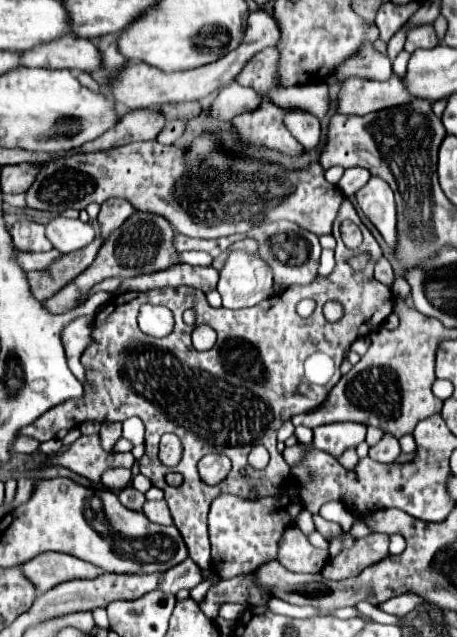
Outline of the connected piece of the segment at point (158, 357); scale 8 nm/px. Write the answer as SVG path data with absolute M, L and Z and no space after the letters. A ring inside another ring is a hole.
M349 199L343 201L339 215L333 223L333 235L337 239L335 247L335 269L329 277L317 277L309 285L293 285L281 295L273 295L267 301L257 303L257 307L245 309L213 309L205 293L193 287L161 287L153 291L129 291L113 297L111 307L101 309L95 317L93 325L93 343L81 355L81 363L87 369L87 379L95 383L91 391L89 385L83 385L85 399L77 403L77 399L69 399L69 403L59 403L51 407L37 423L31 423L21 429L21 435L33 437L37 441L55 439L59 429L71 429L71 423L79 425L89 421L121 421L123 417L139 417L145 423L145 455L139 461L141 473L147 475L155 487L165 491L165 501L169 503L171 517L179 527L189 557L201 567L211 567L211 547L209 547L209 533L207 533L207 513L211 501L221 493L235 493L243 499L257 499L257 497L273 497L281 493L281 487L289 481L289 465L285 463L283 455L277 451L277 429L281 427L283 419L289 419L297 413L305 413L315 409L325 401L333 385L341 379L337 371L333 379L325 387L311 385L303 375L305 359L315 353L323 351L333 357L335 367L339 369L343 353L357 337L369 335L377 329L387 315L393 311L393 299L389 287L379 283L373 277L375 261L383 255L379 243L371 235L371 231L361 223L355 207ZM349 219L363 231L363 243L359 249L351 251L343 245L339 227ZM369 251L371 263L359 273L347 265L347 259L353 255ZM305 297L317 301L313 315L299 317L297 303ZM335 299L343 303L345 315L337 323L329 323L323 317L323 303ZM115 301L125 301L117 305ZM141 301L149 301L153 305L165 305L175 315L175 327L167 337L155 339L141 333L137 327L137 313ZM195 309L197 311L197 325L205 324L217 331L217 343L209 351L197 351L191 345L191 325L183 323L183 311ZM163 433L177 433L185 451L183 459L177 467L165 467L159 457L159 439ZM265 445L271 459L269 465L259 471L259 475L245 477L247 455L251 447ZM207 453L223 453L233 461L233 469L229 477L219 485L207 485L201 481L197 463ZM169 471L183 473L185 481L179 487L169 487L165 483L165 475ZM251 479L255 479L257 489L249 491ZM259 479L259 481L257 481Z

